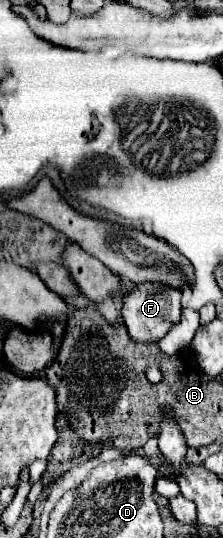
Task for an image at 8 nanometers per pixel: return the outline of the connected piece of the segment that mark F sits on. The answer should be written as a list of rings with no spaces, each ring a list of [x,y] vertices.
[[[141,283],[135,285],[135,289],[127,293],[123,299],[123,321],[127,325],[131,339],[135,341],[157,343],[179,323],[179,319],[181,319],[181,293],[171,287]]]

